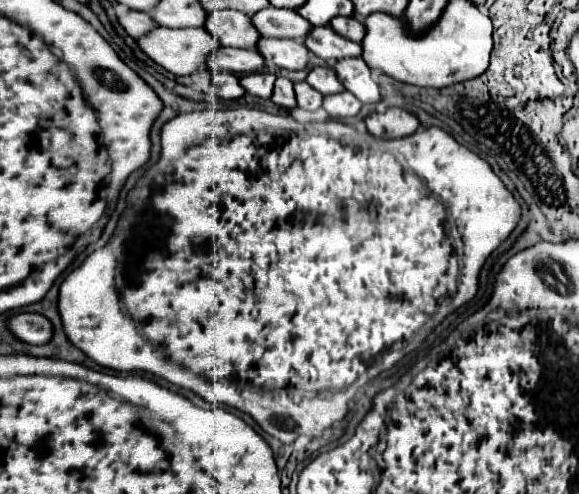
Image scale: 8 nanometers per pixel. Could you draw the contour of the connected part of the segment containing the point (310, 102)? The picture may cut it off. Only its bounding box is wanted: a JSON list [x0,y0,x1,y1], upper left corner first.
[294,81,322,111]

